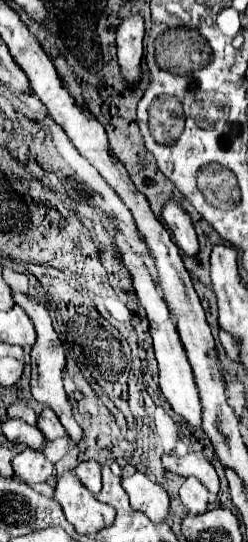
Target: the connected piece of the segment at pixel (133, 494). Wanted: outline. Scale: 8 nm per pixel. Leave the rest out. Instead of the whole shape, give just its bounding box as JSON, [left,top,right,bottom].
[121,472,169,522]

